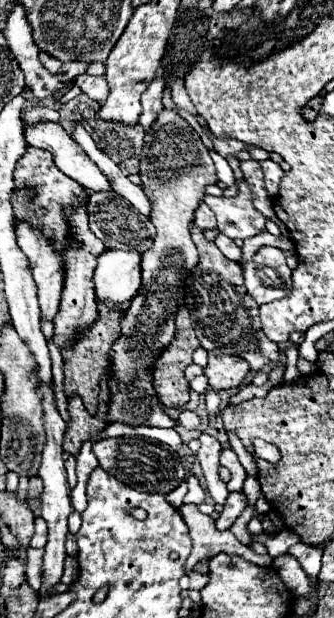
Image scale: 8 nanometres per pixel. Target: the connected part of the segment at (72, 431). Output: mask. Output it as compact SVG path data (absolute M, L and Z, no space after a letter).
M71 394L67 398L67 412L69 412L71 420L67 422L63 448L77 456L77 452L81 448L81 442L91 438L91 436L97 436L97 432L101 432L107 424L103 420L93 418L91 414L87 414L87 410L85 410L85 406L79 400L77 394Z

